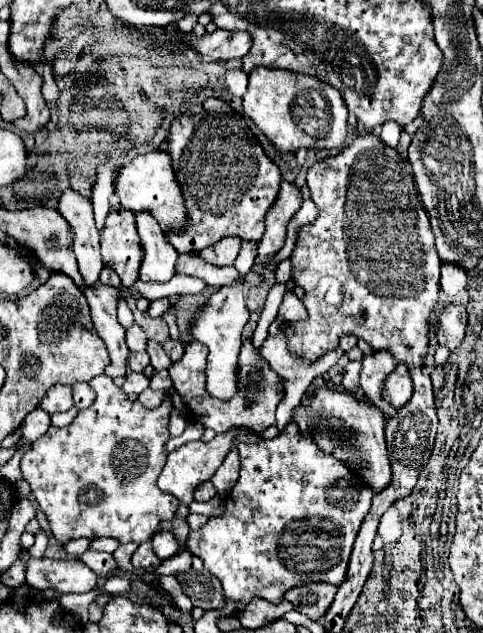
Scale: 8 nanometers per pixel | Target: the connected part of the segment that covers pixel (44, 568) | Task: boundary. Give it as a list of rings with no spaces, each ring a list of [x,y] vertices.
[[[20,549],[18,561],[26,565],[26,583],[38,591],[56,589],[56,593],[86,593],[96,587],[96,573],[80,559],[54,561],[54,559],[34,559],[28,549]]]

